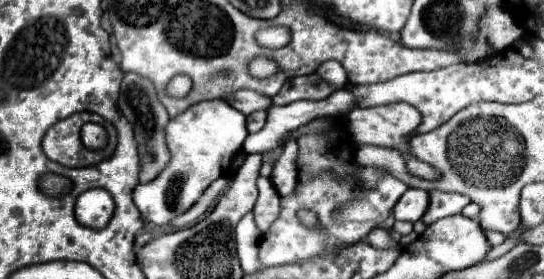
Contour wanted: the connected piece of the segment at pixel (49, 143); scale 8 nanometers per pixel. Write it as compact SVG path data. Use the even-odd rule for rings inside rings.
M93 112L73 114L69 118L57 122L53 128L47 130L47 134L43 138L43 152L47 154L47 158L53 162L59 162L63 166L69 166L69 168L85 168L85 166L99 164L101 160L107 160L115 152L115 146L117 146L115 126ZM85 122L97 122L97 124L101 122L105 126L105 130L109 134L109 144L105 150L83 152L79 126L83 126Z

